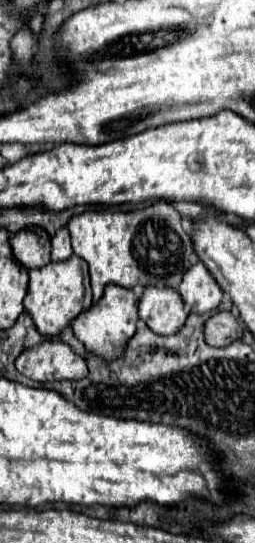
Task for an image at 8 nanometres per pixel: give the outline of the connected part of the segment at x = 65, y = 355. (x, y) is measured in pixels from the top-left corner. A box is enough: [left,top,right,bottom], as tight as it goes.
[16,341,88,381]

